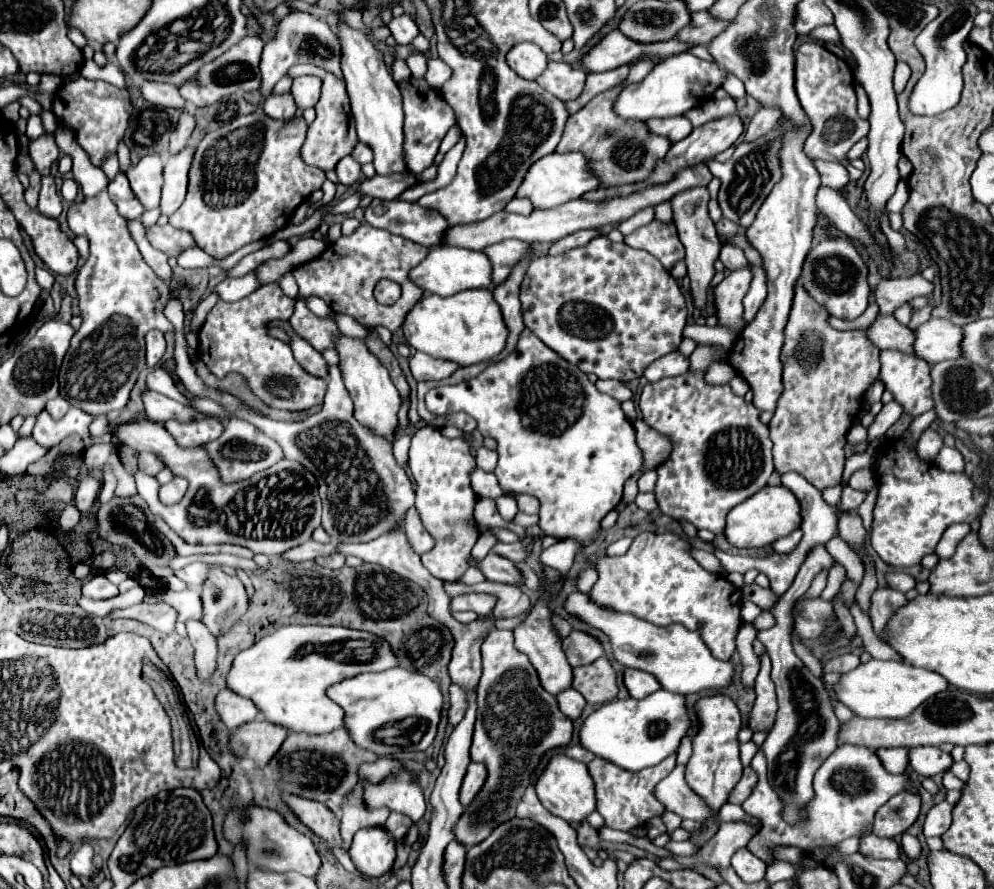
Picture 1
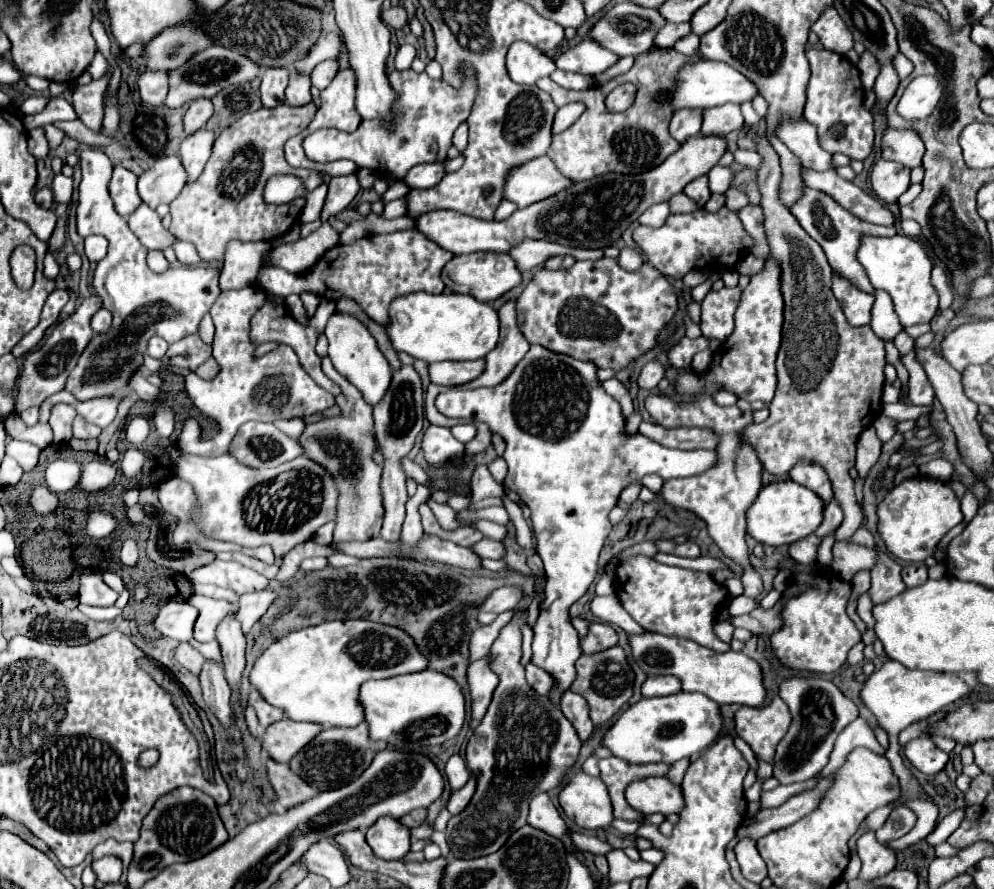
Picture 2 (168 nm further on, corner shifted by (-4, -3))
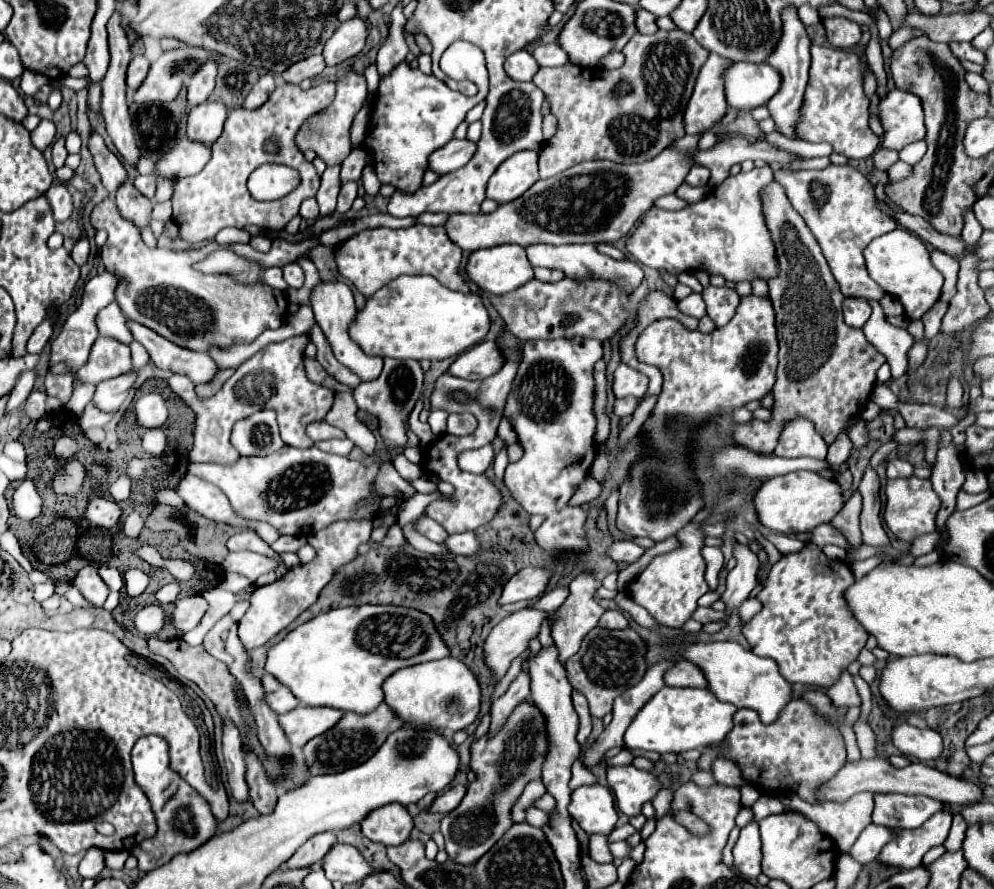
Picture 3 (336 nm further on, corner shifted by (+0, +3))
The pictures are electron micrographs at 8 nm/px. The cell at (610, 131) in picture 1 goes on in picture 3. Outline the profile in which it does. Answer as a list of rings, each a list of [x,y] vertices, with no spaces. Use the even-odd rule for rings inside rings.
[[[674,29],[656,31],[652,35],[636,33],[622,49],[622,53],[626,61],[620,69],[580,67],[574,63],[564,63],[560,67],[540,69],[534,75],[532,83],[546,93],[552,105],[552,113],[558,119],[556,135],[542,147],[540,153],[540,179],[548,179],[580,161],[590,159],[642,163],[654,159],[660,151],[666,149],[666,145],[684,135],[684,109],[692,95],[696,75],[708,57],[708,51],[694,39],[692,33]],[[656,43],[676,43],[676,47],[684,47],[684,55],[688,55],[688,79],[684,79],[684,95],[676,91],[676,99],[672,99],[672,103],[664,103],[664,107],[668,107],[664,115],[660,115],[656,99],[648,95],[648,83],[644,83],[644,63],[648,63],[648,51],[652,51]],[[622,81],[628,81],[632,85],[632,91],[628,95],[616,95],[616,87]]]

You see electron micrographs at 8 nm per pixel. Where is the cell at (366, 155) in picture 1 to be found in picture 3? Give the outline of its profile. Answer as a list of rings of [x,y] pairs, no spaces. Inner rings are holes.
[[[406,61],[382,79],[370,117],[370,129],[364,139],[364,145],[372,149],[374,169],[380,183],[392,185],[408,195],[422,187],[430,153],[444,147],[444,143],[454,137],[456,127],[466,119],[466,113],[486,99],[488,77],[484,75],[484,79],[478,83],[478,95],[466,97],[448,89],[434,75],[424,75],[418,69],[410,69]]]

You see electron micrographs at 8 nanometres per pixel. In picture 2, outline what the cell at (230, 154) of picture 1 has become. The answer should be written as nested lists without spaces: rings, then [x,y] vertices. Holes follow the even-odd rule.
[[[280,105],[274,109],[258,109],[246,113],[224,129],[212,147],[212,155],[196,183],[186,185],[180,195],[170,203],[172,225],[170,233],[176,239],[196,245],[204,261],[222,261],[230,241],[272,241],[282,237],[300,217],[306,203],[298,197],[284,205],[270,205],[264,201],[264,187],[272,175],[296,175],[304,181],[306,191],[314,191],[324,177],[318,171],[294,169],[284,159],[284,143],[304,131],[314,119],[316,105],[290,107]]]

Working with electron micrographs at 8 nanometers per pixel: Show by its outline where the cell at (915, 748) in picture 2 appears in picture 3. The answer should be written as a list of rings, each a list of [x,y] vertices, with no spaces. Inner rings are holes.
[[[900,723],[892,729],[894,745],[908,757],[920,761],[936,759],[942,753],[942,737],[932,729],[918,729],[908,723]]]

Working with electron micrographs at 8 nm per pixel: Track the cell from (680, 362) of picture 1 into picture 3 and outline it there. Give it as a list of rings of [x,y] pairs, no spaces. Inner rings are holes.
[[[618,365],[618,369],[614,371],[612,391],[616,399],[628,397],[628,395],[634,395],[636,399],[640,399],[644,395],[646,385],[648,385],[648,379],[644,379],[644,375],[640,375],[638,371],[632,371],[630,367]]]

